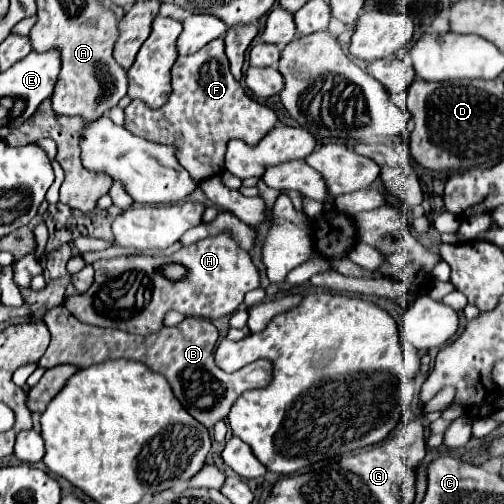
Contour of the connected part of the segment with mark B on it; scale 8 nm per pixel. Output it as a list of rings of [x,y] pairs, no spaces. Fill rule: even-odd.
[[[56,306],[44,314],[44,322],[52,334],[52,342],[44,356],[38,360],[40,368],[54,368],[60,364],[72,364],[78,368],[88,368],[106,360],[138,360],[146,364],[152,372],[162,374],[172,386],[174,396],[180,404],[206,428],[212,428],[218,420],[226,420],[228,408],[240,392],[250,388],[268,386],[272,380],[272,362],[256,360],[248,370],[238,370],[234,374],[222,372],[214,364],[214,346],[218,340],[218,330],[210,320],[184,318],[176,326],[162,326],[158,332],[148,336],[134,336],[130,332],[120,332],[114,328],[100,328],[80,322],[66,308]],[[204,324],[204,326],[202,326]]]

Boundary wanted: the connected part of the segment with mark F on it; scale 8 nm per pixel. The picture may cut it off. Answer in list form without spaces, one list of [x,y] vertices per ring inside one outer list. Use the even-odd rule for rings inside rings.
[[[222,38],[210,42],[196,54],[178,56],[172,68],[172,88],[174,90],[168,102],[158,110],[148,108],[140,100],[132,100],[124,110],[126,128],[152,142],[176,144],[180,164],[196,182],[224,172],[224,152],[228,140],[240,138],[248,144],[256,144],[278,122],[276,112],[250,98],[242,84],[232,76]]]

